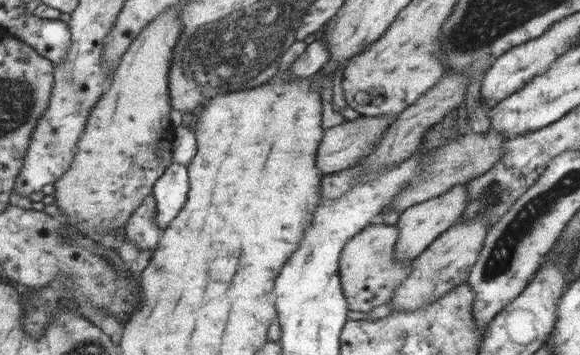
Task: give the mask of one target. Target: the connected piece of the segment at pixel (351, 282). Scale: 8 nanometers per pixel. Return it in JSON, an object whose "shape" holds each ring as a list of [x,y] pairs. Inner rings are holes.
{"shape":[[[380,221],[362,230],[362,236],[354,236],[338,257],[338,268],[342,268],[342,284],[346,284],[346,304],[350,311],[368,313],[374,306],[388,302],[393,296],[394,288],[410,275],[410,262],[394,262],[393,248],[397,243],[397,228]]]}

